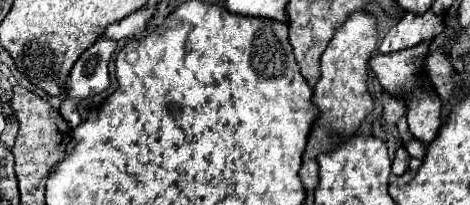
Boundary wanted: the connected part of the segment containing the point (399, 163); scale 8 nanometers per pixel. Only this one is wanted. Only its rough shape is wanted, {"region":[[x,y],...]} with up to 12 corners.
{"region":[[399,148],[393,158],[393,174],[401,176],[407,170],[411,156]]}

